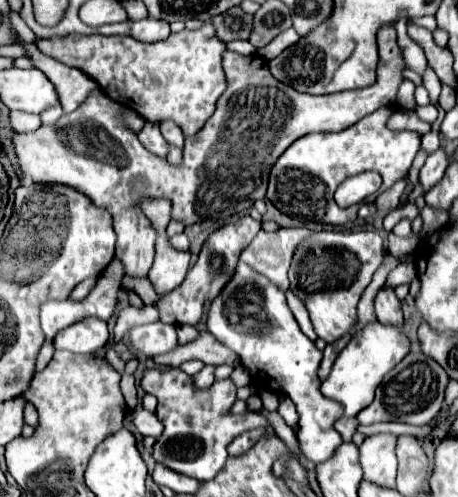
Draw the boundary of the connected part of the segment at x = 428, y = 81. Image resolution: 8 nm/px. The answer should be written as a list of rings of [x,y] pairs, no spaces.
[[[428,66],[423,76],[423,86],[429,93],[430,103],[435,104],[441,92],[441,83],[434,70]]]

